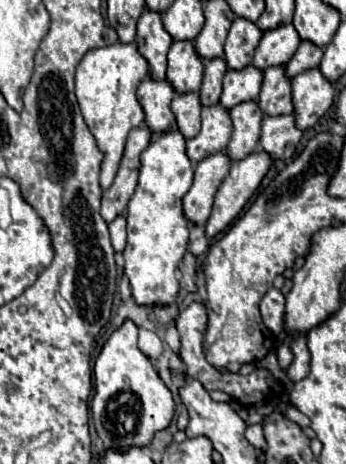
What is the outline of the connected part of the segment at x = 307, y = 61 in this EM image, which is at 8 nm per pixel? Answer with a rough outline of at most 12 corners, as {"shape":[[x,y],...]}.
{"shape":[[302,41],[286,65],[292,79],[306,69],[318,67],[322,53],[318,45]]}

